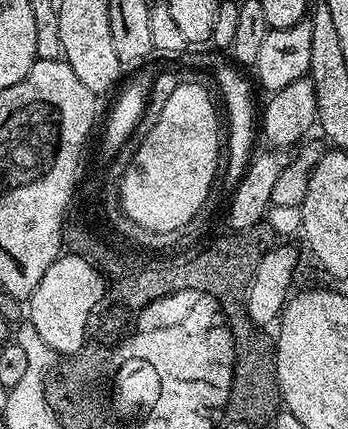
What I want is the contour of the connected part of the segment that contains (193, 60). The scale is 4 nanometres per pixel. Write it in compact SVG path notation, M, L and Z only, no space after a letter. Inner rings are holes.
M196 48L184 53L180 58L180 63L186 68L198 70L208 68L212 70L218 88L222 94L228 120L226 116L226 164L228 168L224 182L227 189L235 188L237 182L244 176L244 172L252 160L252 146L254 144L254 98L252 96L252 86L244 73L225 52L213 48Z

